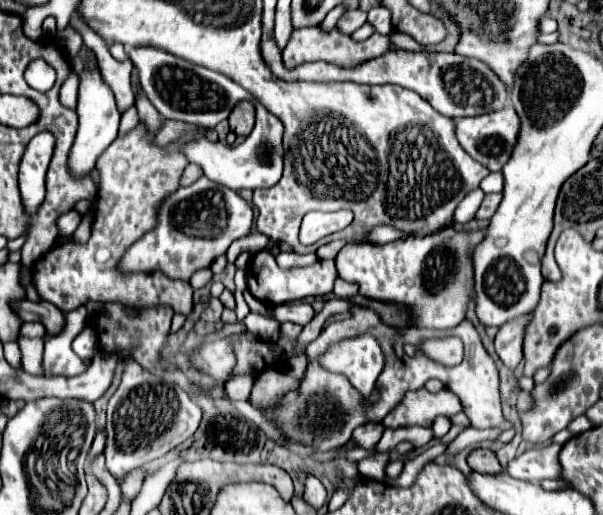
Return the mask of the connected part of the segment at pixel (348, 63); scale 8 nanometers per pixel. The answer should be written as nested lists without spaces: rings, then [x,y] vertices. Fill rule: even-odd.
[[[301,28],[301,30],[293,30],[293,36],[283,52],[283,62],[285,62],[285,68],[295,68],[299,64],[319,62],[319,60],[325,60],[339,68],[353,68],[353,66],[359,66],[361,62],[369,62],[369,60],[377,58],[379,54],[387,54],[389,50],[397,50],[397,46],[391,42],[389,36],[373,34],[365,42],[353,42],[351,36],[343,36],[337,30],[323,34],[319,28]]]

